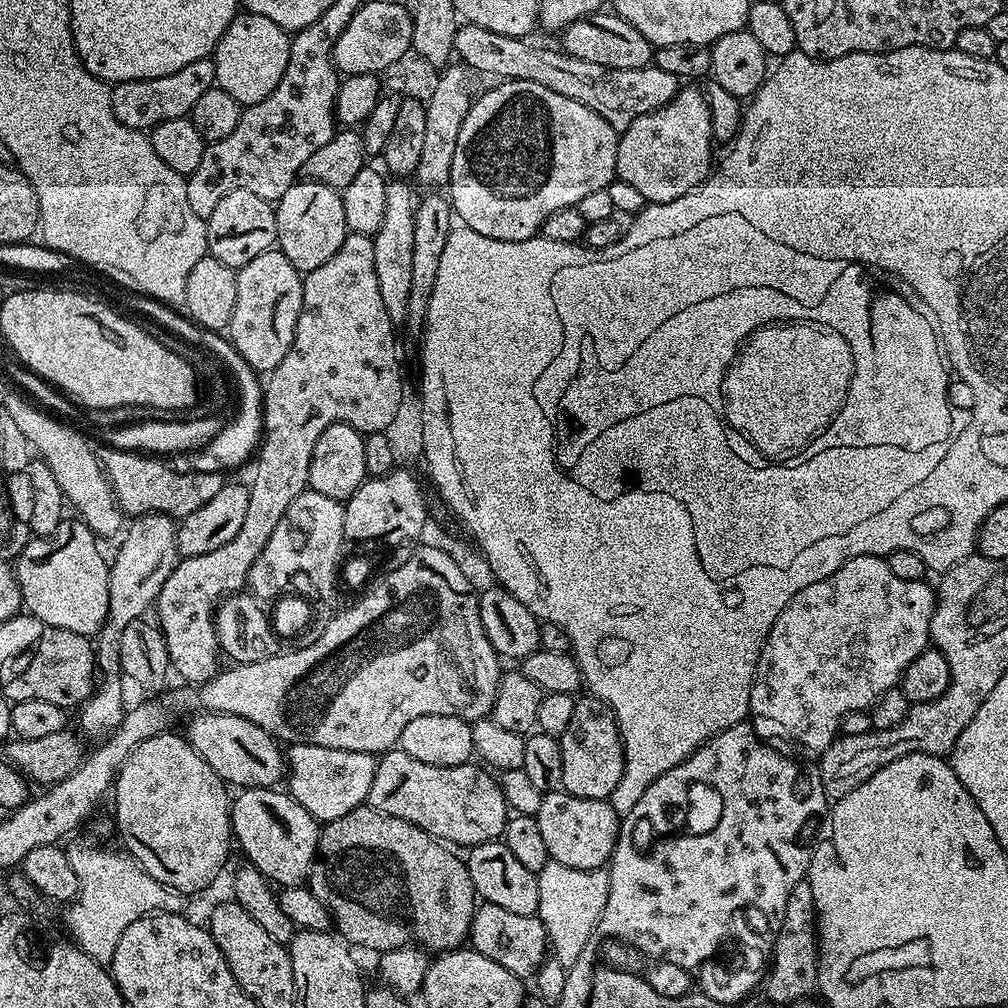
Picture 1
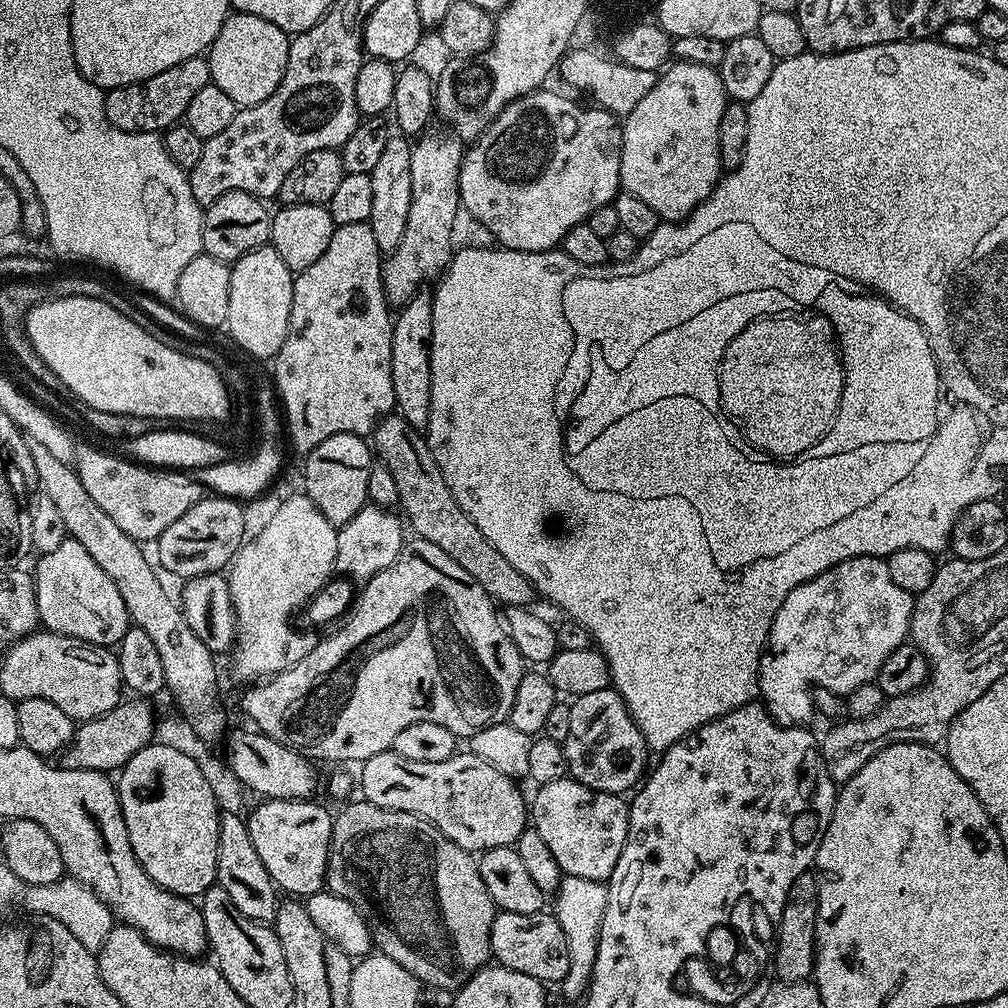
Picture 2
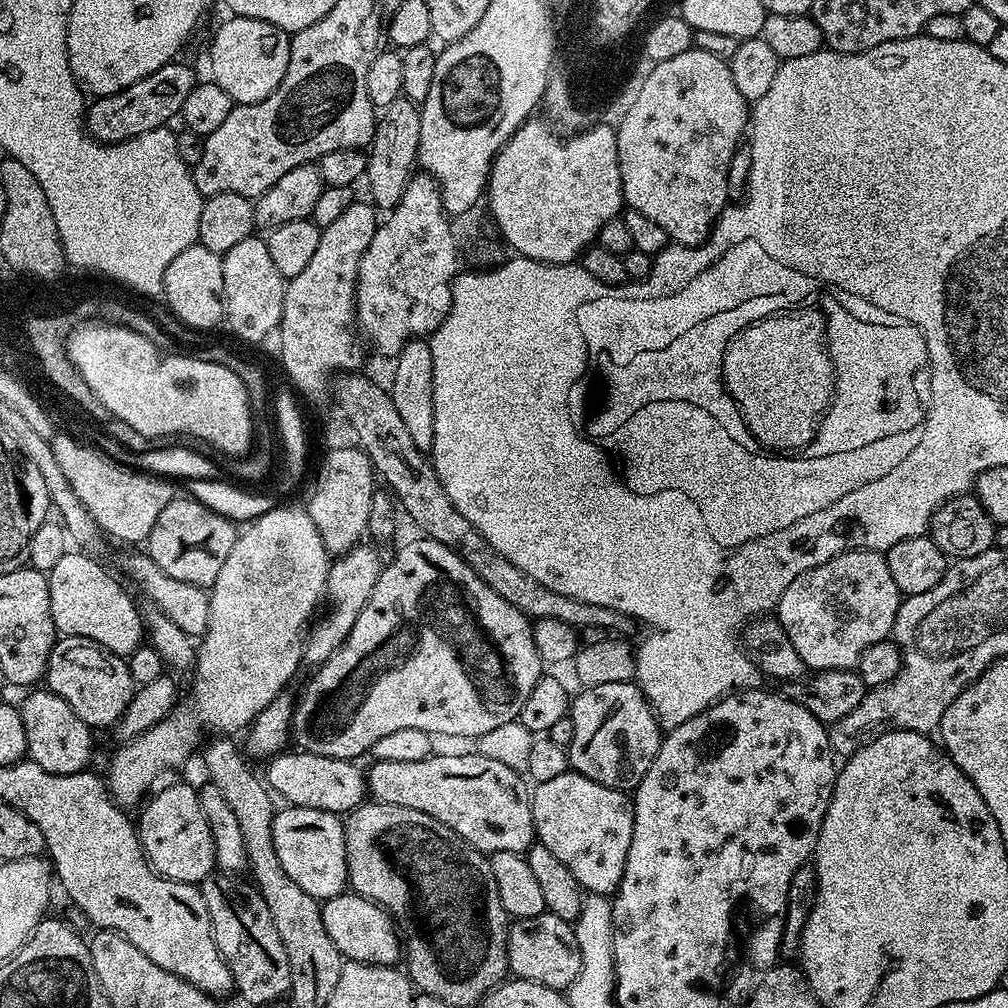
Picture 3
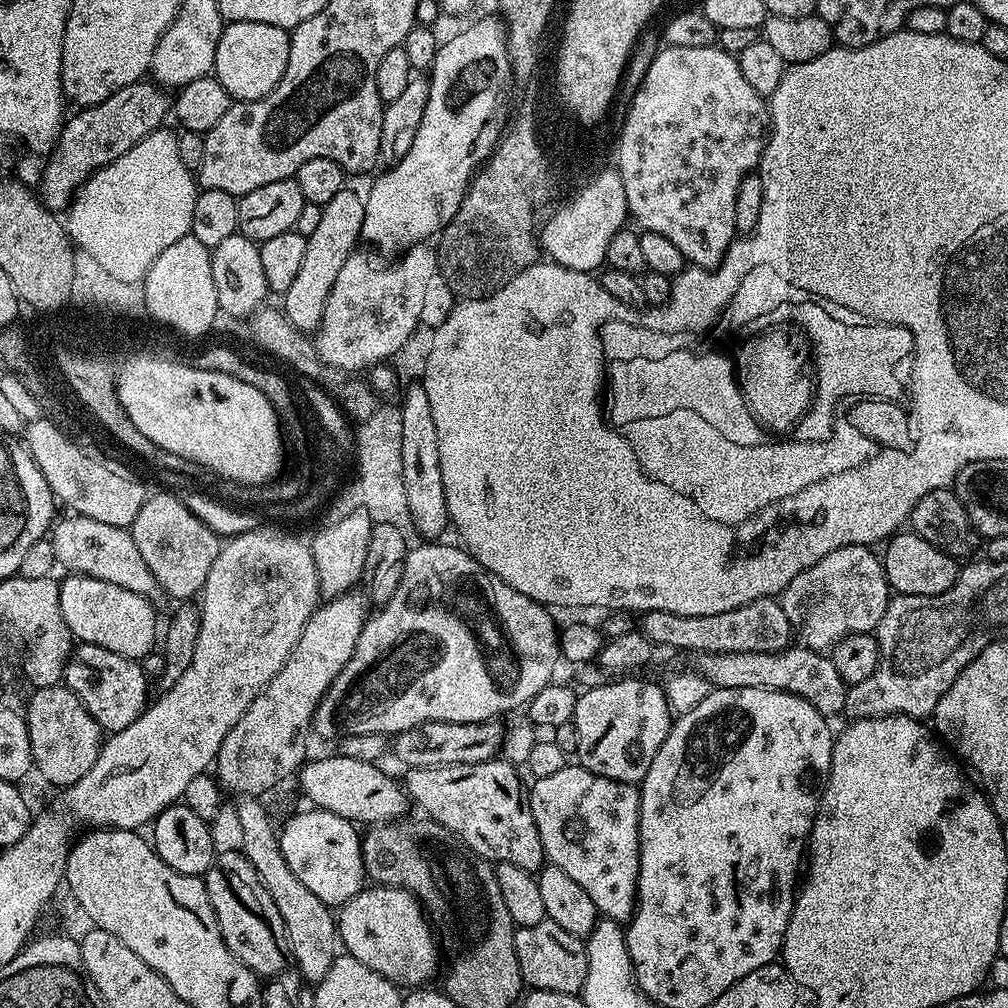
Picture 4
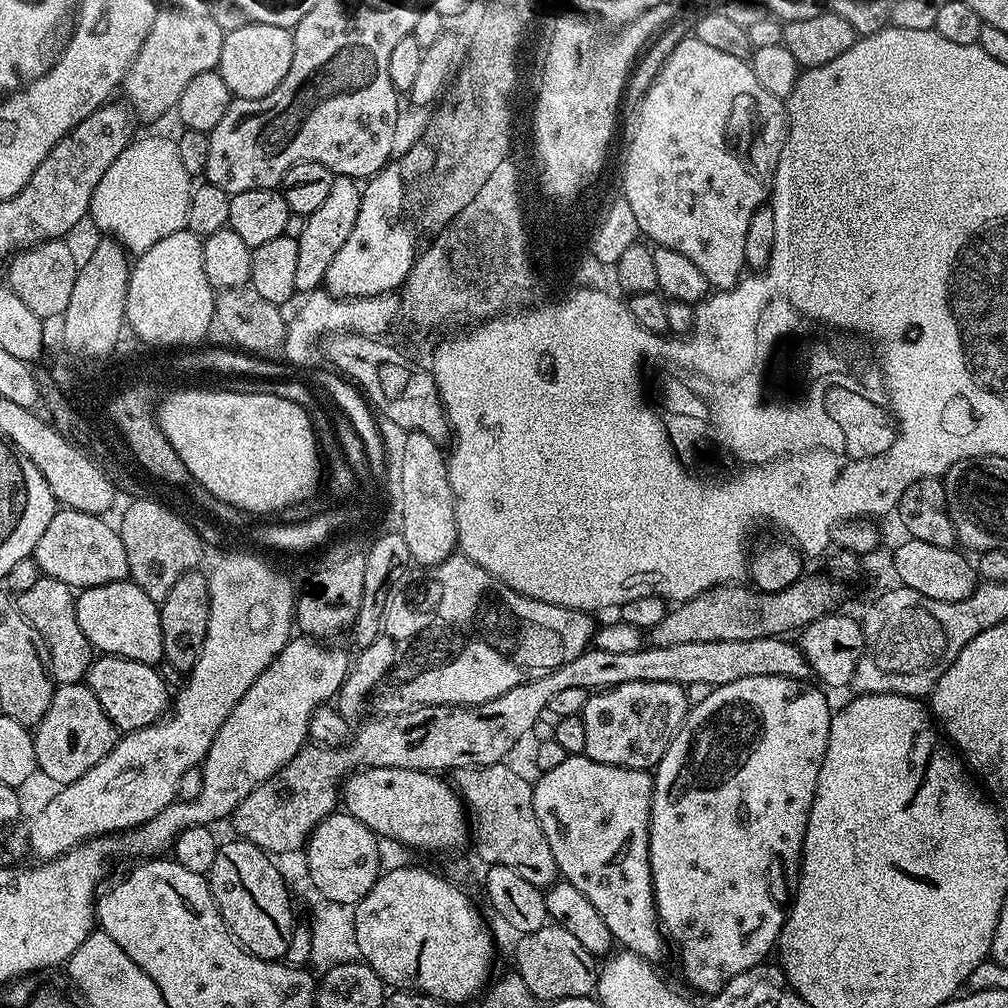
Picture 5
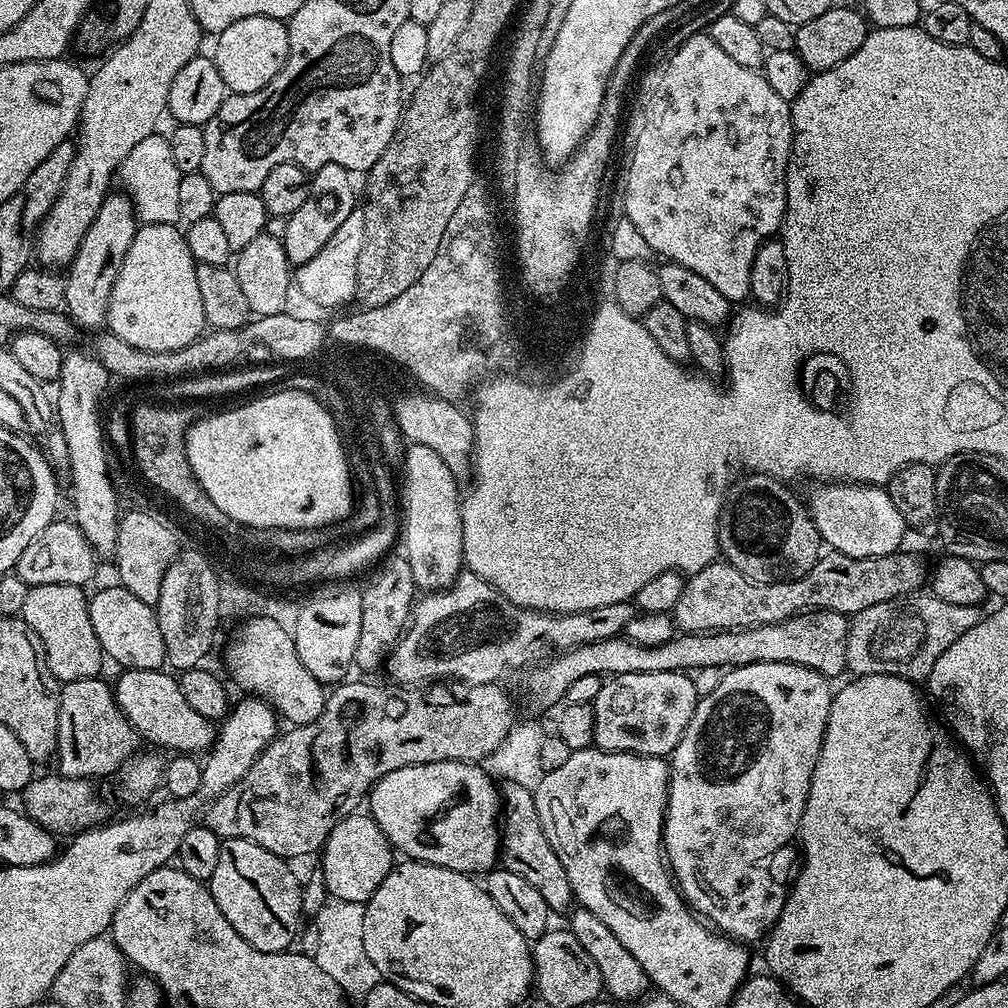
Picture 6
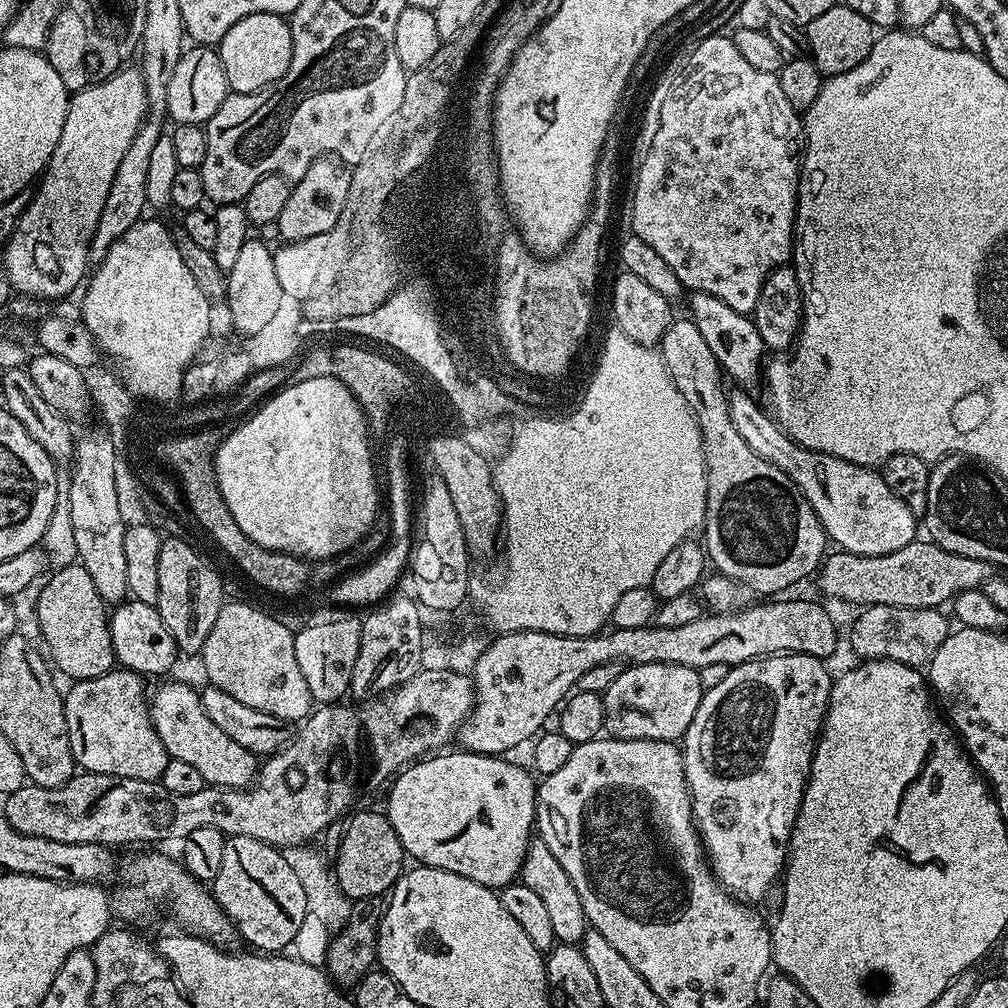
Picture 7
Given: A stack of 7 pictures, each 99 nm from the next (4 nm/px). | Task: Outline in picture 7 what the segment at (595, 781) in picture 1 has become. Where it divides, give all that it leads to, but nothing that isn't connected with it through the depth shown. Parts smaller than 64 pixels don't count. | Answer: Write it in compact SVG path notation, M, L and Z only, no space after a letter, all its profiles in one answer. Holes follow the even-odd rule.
M634 664L625 667L603 692L604 732L613 740L671 740L683 741L690 722L702 702L706 684L700 681L701 673L690 666L677 664Z

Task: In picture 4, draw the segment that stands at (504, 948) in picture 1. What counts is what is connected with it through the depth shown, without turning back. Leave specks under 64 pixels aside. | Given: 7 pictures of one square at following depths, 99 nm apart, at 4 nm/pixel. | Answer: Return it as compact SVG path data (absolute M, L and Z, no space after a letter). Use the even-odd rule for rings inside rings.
M545 919L538 926L516 928L512 937L518 954L518 966L525 985L532 990L579 993L588 973L588 950L585 941L574 934L566 934L562 926Z

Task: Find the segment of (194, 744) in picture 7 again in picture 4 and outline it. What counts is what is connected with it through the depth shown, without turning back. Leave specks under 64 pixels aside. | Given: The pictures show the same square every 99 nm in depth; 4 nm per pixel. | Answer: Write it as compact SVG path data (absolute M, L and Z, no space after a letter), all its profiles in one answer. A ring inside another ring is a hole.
M77 643L68 658L68 665L64 667L63 687L69 688L72 693L86 706L86 710L98 722L98 726L105 733L111 734L118 730L126 730L130 722L138 719L150 703L148 685L150 680L145 676L141 665L135 660L114 654L114 650L106 650L102 646Z

